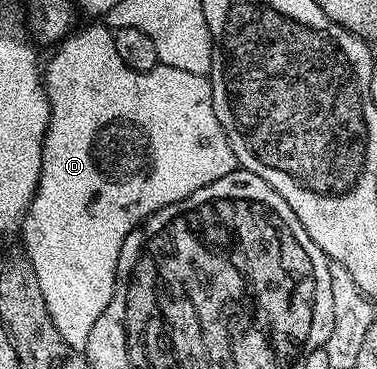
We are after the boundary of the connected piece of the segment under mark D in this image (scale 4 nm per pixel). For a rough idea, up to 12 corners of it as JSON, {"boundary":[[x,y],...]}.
{"boundary":[[105,23],[44,64],[20,225],[85,353],[124,238],[239,167],[207,77]]}

